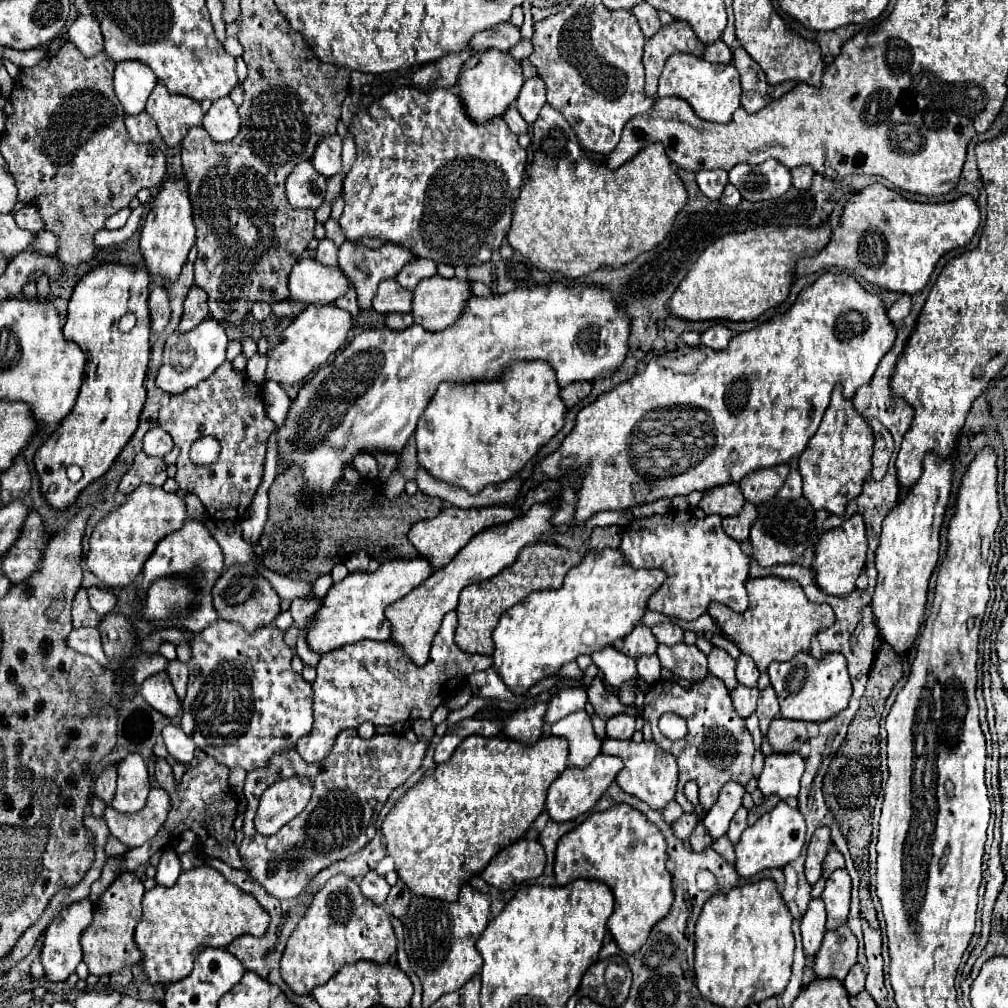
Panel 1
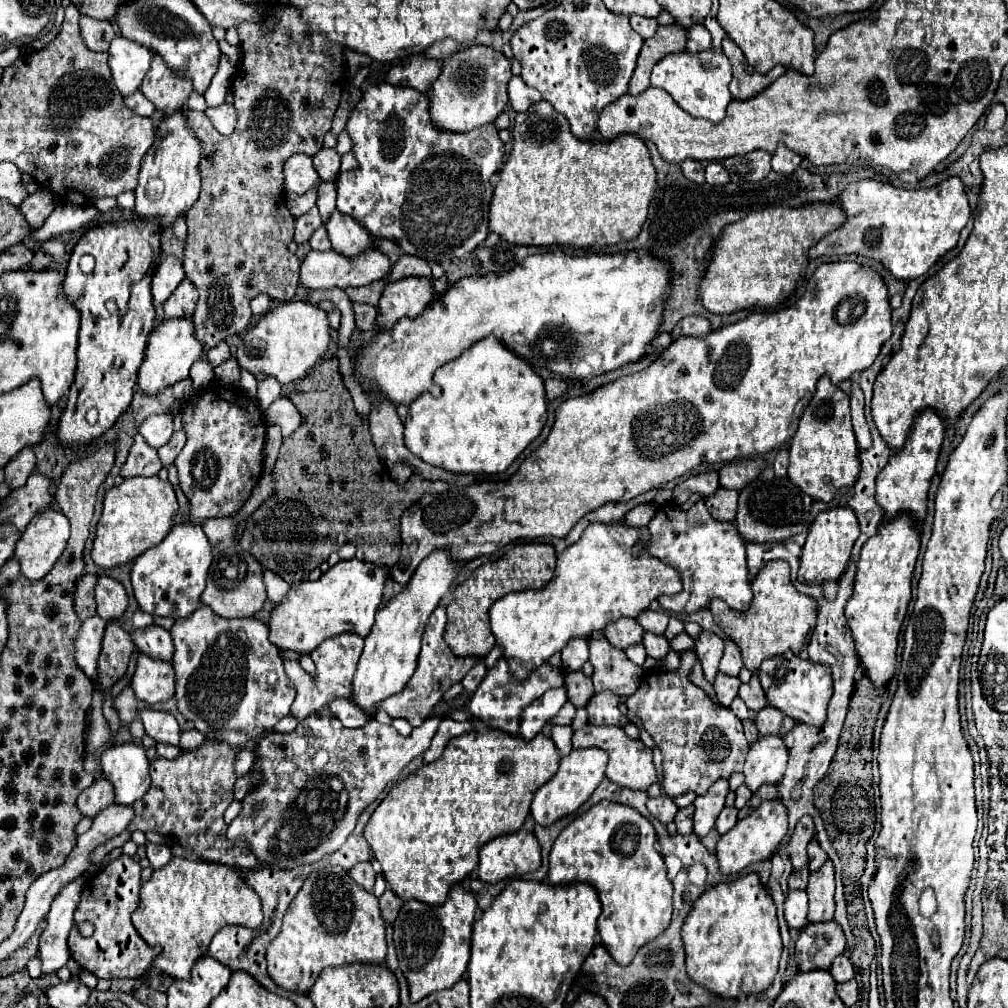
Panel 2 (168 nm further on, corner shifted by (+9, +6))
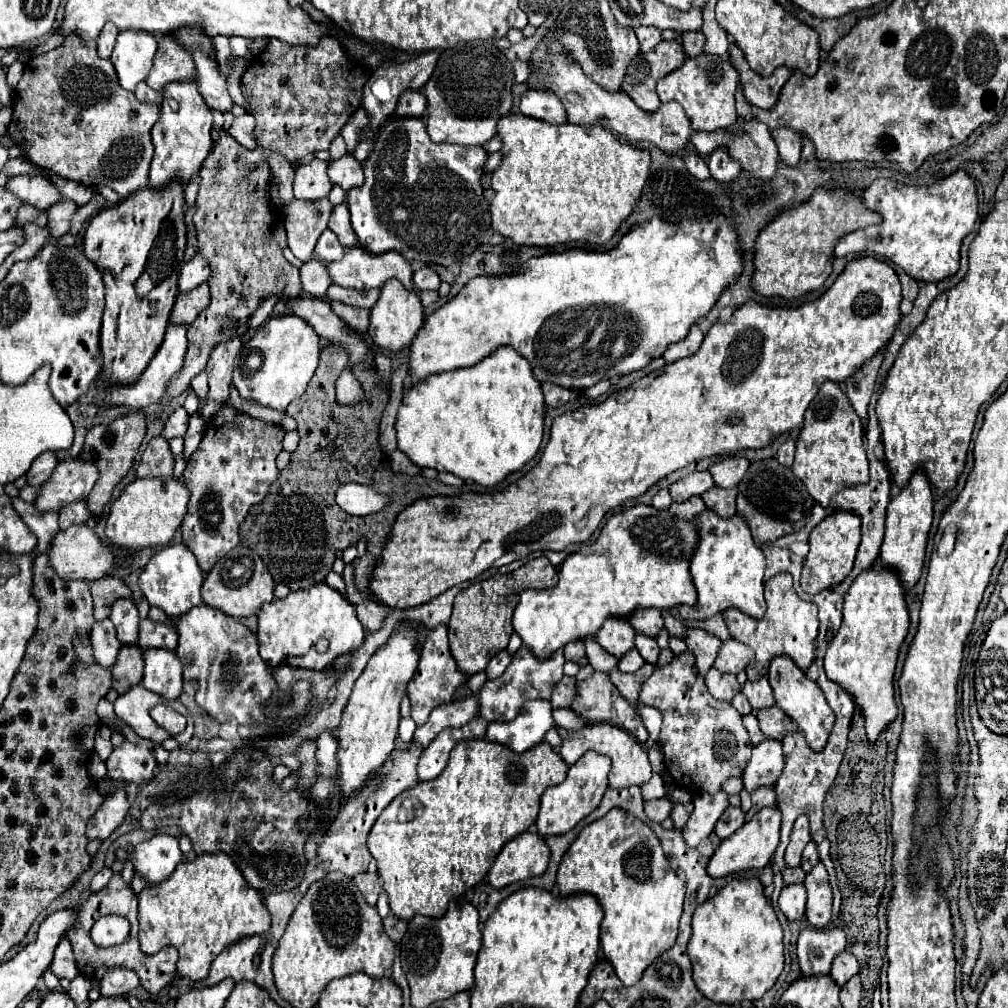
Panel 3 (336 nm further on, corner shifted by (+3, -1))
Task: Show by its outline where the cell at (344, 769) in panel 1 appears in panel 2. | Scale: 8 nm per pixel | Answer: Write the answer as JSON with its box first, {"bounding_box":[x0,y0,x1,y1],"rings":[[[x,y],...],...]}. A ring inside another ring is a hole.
{"bounding_box":[227,707,441,871],"rings":[[[325,707],[293,733],[267,733],[255,747],[257,757],[251,767],[259,783],[241,801],[241,813],[231,821],[227,839],[245,843],[261,863],[283,871],[321,861],[347,841],[359,815],[389,781],[427,751],[439,721],[441,717],[429,717],[409,737],[403,737],[391,725],[379,725],[375,719],[365,727],[347,729]],[[255,807],[261,811],[257,813]]]}

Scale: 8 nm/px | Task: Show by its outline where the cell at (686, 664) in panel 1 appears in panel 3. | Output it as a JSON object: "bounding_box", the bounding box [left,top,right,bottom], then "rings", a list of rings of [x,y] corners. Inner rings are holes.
{"bounding_box":[635,632,659,664],"rings":[[[637,632],[637,636],[635,636],[635,646],[637,646],[639,654],[645,658],[645,662],[649,662],[649,664],[655,664],[655,662],[657,662],[659,646],[657,646],[655,638],[649,638],[649,636]]]}

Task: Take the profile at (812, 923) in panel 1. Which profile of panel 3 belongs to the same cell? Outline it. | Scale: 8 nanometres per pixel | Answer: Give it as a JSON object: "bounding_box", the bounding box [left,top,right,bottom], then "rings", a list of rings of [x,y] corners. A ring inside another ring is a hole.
{"bounding_box":[779,882,807,920],"rings":[[[801,882],[783,886],[781,896],[779,896],[779,908],[789,920],[799,920],[803,916],[805,902],[807,902],[807,892]]]}

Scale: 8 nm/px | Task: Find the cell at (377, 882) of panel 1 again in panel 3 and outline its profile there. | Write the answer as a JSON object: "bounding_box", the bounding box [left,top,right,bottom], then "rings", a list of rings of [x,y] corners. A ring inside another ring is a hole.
{"bounding_box":[353,872,381,906],"rings":[[[361,872],[361,874],[357,874],[353,880],[355,880],[357,888],[361,890],[363,898],[367,900],[367,904],[369,904],[369,906],[375,906],[377,896],[379,896],[379,892],[381,892],[379,876],[377,876],[377,874],[369,874],[369,872]]]}

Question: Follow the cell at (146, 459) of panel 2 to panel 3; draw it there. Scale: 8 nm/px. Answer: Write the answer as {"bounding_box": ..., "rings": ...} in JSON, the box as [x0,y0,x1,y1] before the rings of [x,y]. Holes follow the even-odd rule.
{"bounding_box":[137,438,173,478],"rings":[[[153,438],[137,466],[137,478],[173,476],[173,452],[165,438]]]}

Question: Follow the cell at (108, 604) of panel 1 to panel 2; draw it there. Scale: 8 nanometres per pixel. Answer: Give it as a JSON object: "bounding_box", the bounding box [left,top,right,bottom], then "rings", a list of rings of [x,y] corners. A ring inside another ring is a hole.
{"bounding_box":[95,575,127,621],"rings":[[[101,575],[95,585],[95,601],[97,601],[97,615],[105,621],[117,619],[127,609],[127,593],[117,579]]]}

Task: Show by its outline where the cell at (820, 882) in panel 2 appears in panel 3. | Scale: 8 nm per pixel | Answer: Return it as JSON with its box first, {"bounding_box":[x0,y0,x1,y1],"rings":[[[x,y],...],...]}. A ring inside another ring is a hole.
{"bounding_box":[805,862,831,928],"rings":[[[817,862],[811,872],[805,876],[807,888],[807,908],[805,916],[811,926],[823,928],[831,920],[831,886],[827,880],[825,866]]]}

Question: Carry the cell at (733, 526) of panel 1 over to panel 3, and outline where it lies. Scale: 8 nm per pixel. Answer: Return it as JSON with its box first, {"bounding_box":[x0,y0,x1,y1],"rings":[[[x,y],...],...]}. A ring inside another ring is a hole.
{"bounding_box":[701,486,737,518],"rings":[[[713,486],[705,490],[705,494],[701,494],[705,506],[715,514],[719,514],[721,518],[731,518],[735,514],[735,496],[737,496],[735,488],[721,488],[721,486]]]}

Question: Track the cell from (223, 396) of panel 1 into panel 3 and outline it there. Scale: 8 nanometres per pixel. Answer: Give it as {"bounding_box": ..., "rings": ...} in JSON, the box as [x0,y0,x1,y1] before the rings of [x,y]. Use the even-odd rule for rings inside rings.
{"bounding_box":[181,404,285,574],"rings":[[[223,404],[207,424],[203,440],[199,442],[199,448],[191,454],[187,468],[183,472],[183,480],[191,490],[191,500],[189,500],[189,512],[181,524],[183,544],[189,546],[189,550],[195,554],[205,574],[213,568],[213,564],[219,558],[223,558],[239,544],[239,524],[245,520],[249,508],[265,498],[269,486],[275,482],[279,474],[275,466],[275,458],[283,450],[283,436],[285,430],[281,426],[273,426],[259,418],[251,418],[243,412],[237,412],[229,404]]]}

